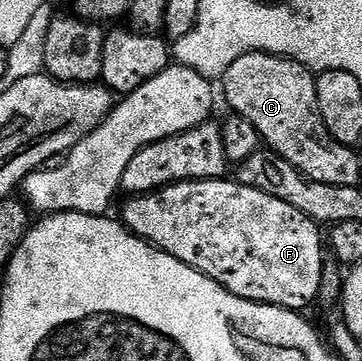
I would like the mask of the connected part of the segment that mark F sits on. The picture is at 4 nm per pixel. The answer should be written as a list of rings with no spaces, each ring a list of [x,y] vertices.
[[[225,177],[171,183],[170,186],[160,187],[147,195],[134,195],[123,201],[122,222],[133,235],[140,236],[170,257],[190,265],[195,271],[210,277],[238,297],[299,312],[303,312],[304,307],[310,306],[312,302],[315,304],[320,298],[326,262],[326,243],[322,238],[321,228],[314,220],[298,213],[294,205],[286,205],[286,201],[270,197],[270,193],[250,189]]]

